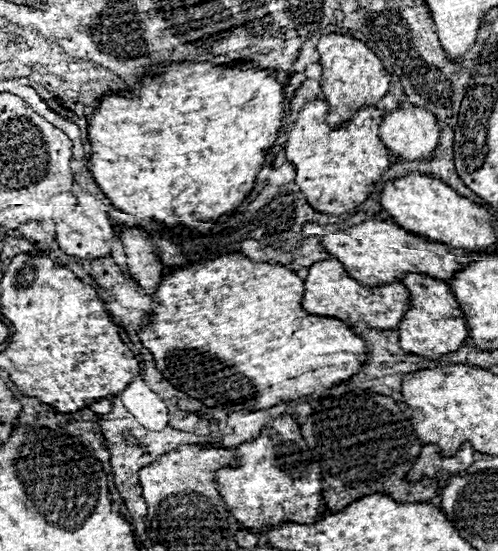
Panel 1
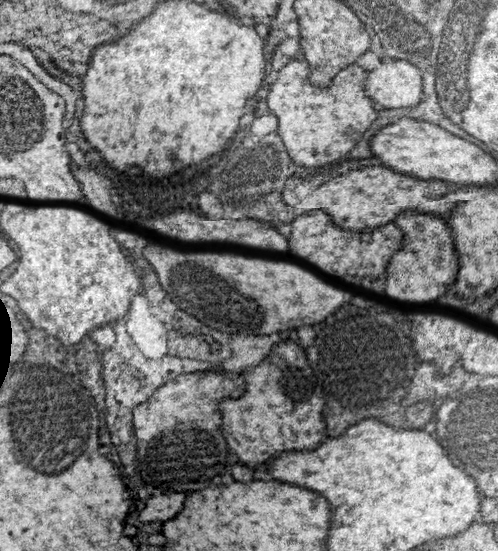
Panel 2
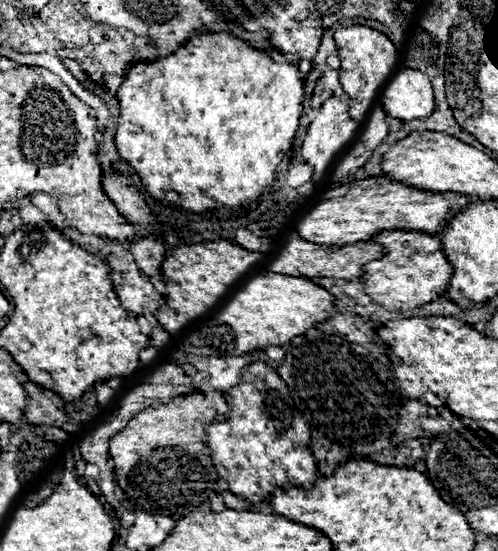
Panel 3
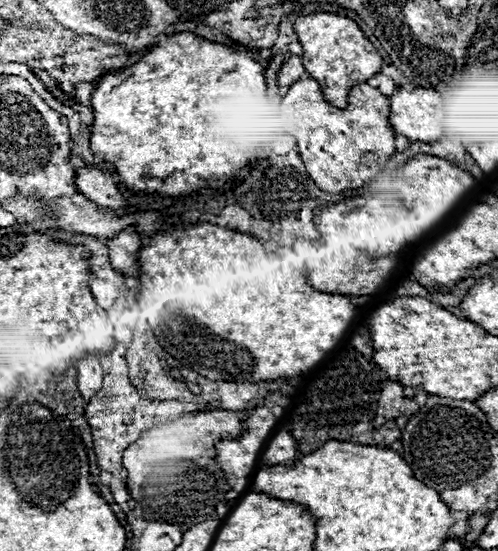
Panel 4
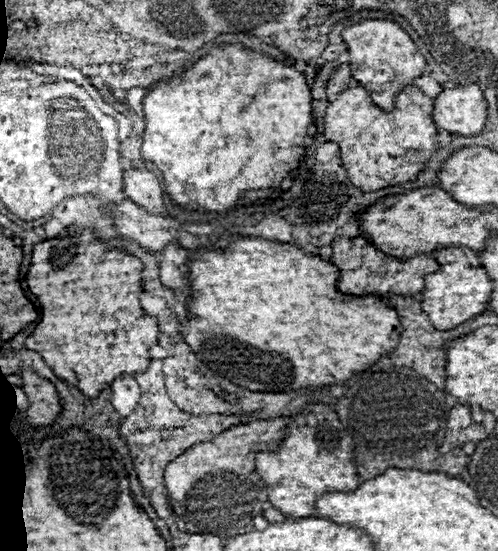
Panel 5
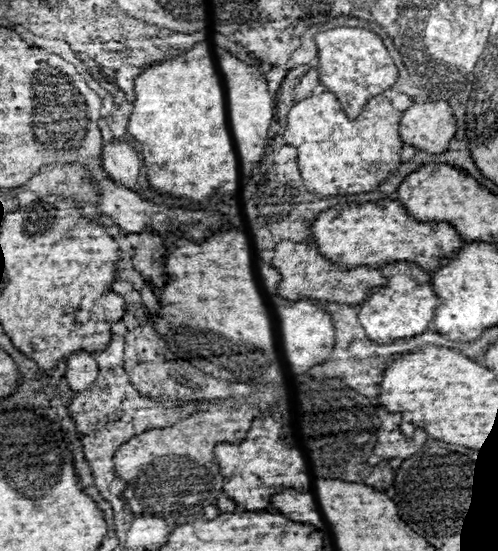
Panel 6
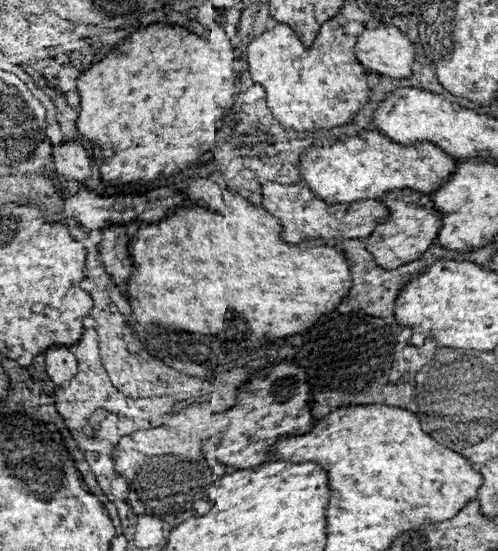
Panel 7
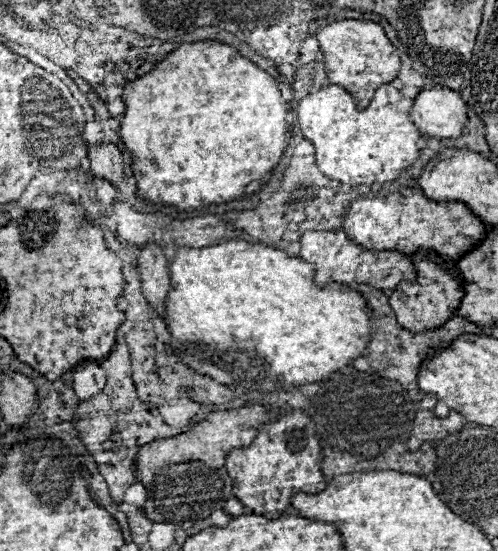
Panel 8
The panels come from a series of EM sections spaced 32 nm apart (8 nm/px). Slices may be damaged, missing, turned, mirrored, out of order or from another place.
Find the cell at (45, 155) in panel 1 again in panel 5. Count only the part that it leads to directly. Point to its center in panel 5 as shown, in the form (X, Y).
(37, 140)

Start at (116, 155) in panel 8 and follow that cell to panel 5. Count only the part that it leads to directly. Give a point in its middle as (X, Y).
(144, 188)

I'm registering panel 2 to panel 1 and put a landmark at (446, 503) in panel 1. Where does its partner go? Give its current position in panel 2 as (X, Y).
(439, 429)

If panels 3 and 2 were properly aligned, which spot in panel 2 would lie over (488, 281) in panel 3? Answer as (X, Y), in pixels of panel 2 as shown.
(495, 272)

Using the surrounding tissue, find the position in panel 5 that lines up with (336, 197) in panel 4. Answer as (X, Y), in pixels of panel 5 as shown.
(375, 195)

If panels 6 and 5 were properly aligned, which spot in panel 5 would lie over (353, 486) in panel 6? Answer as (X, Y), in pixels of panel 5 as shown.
(429, 476)

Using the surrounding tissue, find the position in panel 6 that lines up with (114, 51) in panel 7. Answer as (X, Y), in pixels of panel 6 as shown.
(183, 55)

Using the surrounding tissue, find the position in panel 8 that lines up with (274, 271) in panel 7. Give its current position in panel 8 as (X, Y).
(297, 315)

